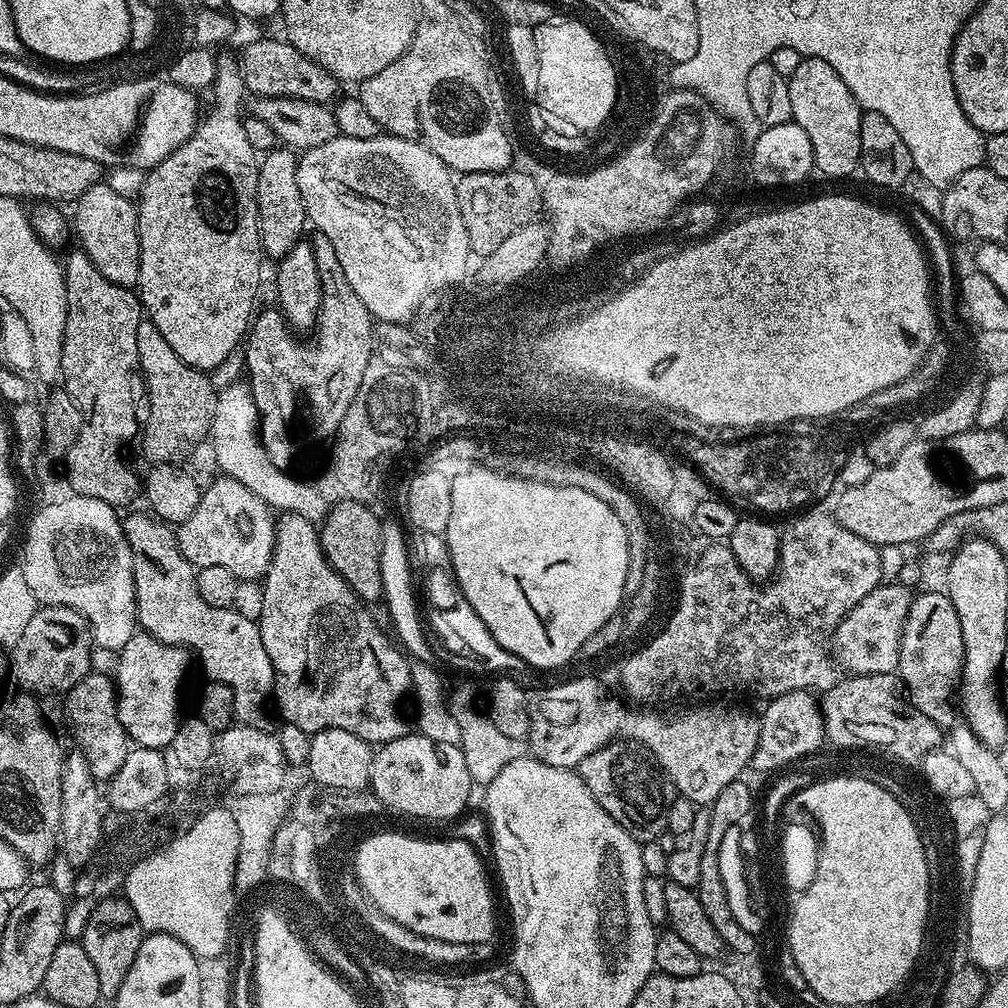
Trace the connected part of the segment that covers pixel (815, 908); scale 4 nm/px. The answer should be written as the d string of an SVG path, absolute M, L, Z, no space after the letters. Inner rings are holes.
M859 774L853 776L829 775L820 778L799 792L798 802L816 819L818 829L820 861L817 862L817 876L813 884L795 897L796 905L792 908L792 921L788 924L786 945L794 954L794 961L808 983L807 991L817 996L820 1002L826 1000L877 1000L883 1001L891 992L897 991L906 978L913 975L914 969L908 964L908 956L916 956L916 924L924 924L924 908L916 906L916 900L908 898L908 888L912 888L912 880L925 875L924 853L921 848L919 830L911 814L902 806L898 797L878 794L873 781L864 780Z

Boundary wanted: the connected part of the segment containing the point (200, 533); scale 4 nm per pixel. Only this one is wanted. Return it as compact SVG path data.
M232 476L219 479L214 481L209 488L207 485L201 491L198 510L194 510L194 514L190 514L190 518L186 518L186 522L182 522L175 529L176 541L184 557L197 570L206 566L223 566L224 569L230 570L230 574L234 574L239 581L259 581L268 573L268 567L276 549L277 517L267 501L258 494L254 494L254 490L250 490L242 482Z

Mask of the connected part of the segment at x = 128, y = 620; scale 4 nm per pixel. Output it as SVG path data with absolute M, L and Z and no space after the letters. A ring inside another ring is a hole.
M68 494L65 500L56 500L53 504L38 509L28 524L22 569L37 605L68 607L84 616L92 628L92 639L97 649L109 648L112 654L119 653L126 642L137 635L134 558L130 542L124 533L121 513L112 505L98 498Z

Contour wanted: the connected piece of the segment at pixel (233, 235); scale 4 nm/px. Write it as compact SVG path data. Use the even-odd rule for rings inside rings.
M216 56L216 73L214 82L210 89L211 95L216 95L216 101L212 104L212 109L207 109L206 115L197 123L194 134L174 150L174 154L167 156L162 162L158 162L156 168L151 169L146 175L143 191L138 196L138 211L136 221L138 222L138 238L140 239L140 283L138 285L138 295L143 311L147 319L152 321L154 326L158 326L158 334L166 338L170 350L182 358L190 367L196 368L199 372L210 373L220 363L225 362L231 354L241 347L242 341L248 336L250 325L253 323L247 318L248 308L251 302L261 295L260 290L260 263L266 260L266 253L260 246L260 215L258 214L258 154L254 146L250 146L250 141L246 139L246 130L242 119L240 107L244 104L246 89L244 86L244 72L240 68L240 60L237 57Z

